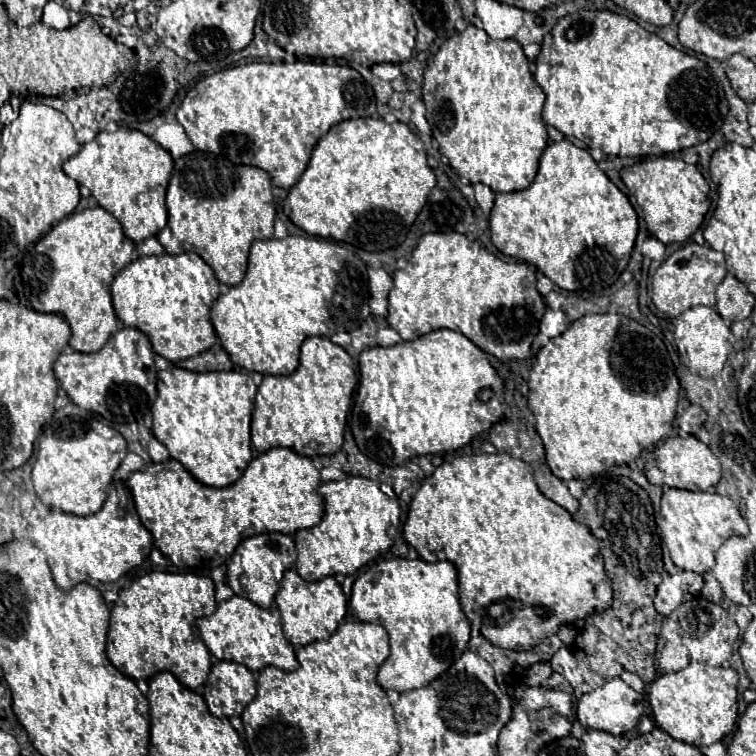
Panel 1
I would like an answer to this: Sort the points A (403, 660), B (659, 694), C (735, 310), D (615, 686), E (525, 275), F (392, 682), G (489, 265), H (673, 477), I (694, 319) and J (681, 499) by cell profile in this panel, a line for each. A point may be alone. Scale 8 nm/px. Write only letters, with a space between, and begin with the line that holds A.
A F
B
C
D
E G
H
I
J

